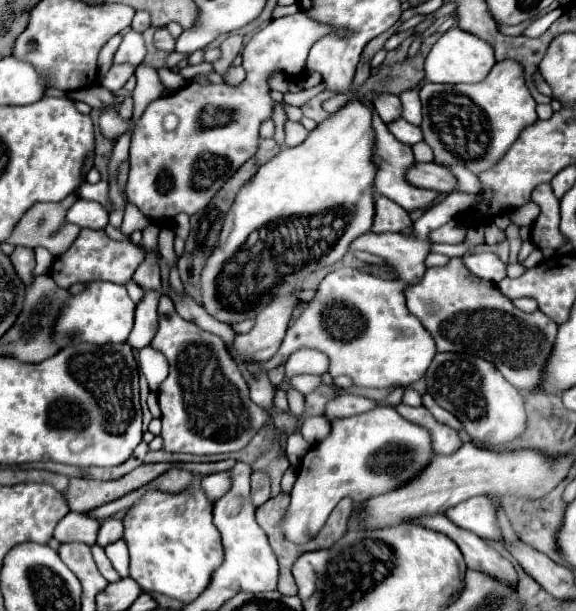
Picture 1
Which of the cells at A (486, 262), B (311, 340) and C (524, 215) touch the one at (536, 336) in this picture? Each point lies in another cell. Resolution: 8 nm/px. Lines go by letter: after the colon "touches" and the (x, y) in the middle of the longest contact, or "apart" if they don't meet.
A: touches (475, 274)
B: touches (419, 319)
C: apart

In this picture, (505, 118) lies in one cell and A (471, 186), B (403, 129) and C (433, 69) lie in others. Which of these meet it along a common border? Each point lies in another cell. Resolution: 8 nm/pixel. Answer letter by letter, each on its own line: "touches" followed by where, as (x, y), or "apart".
A: touches (463, 166)
B: touches (421, 132)
C: touches (463, 82)

